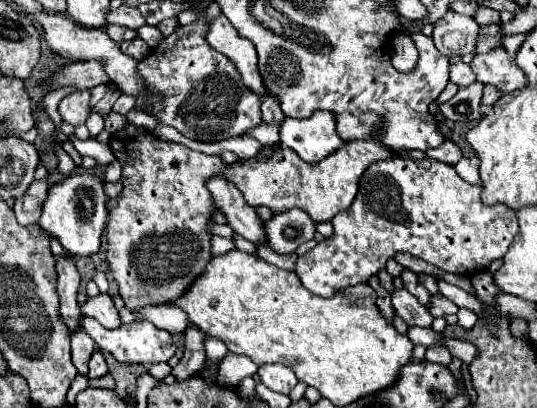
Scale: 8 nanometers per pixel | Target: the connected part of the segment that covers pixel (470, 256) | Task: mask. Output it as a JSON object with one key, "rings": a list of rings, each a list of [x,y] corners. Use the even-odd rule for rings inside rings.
{"rings":[[[388,158],[374,162],[360,178],[360,190],[350,208],[338,212],[332,218],[334,234],[318,242],[310,252],[298,258],[296,274],[302,284],[318,296],[332,296],[346,286],[368,282],[376,272],[384,270],[386,260],[396,252],[408,252],[416,258],[422,258],[446,272],[452,274],[476,274],[486,270],[496,258],[502,258],[518,234],[518,218],[512,208],[506,204],[484,204],[482,186],[472,186],[464,182],[454,166],[422,158]]]}

